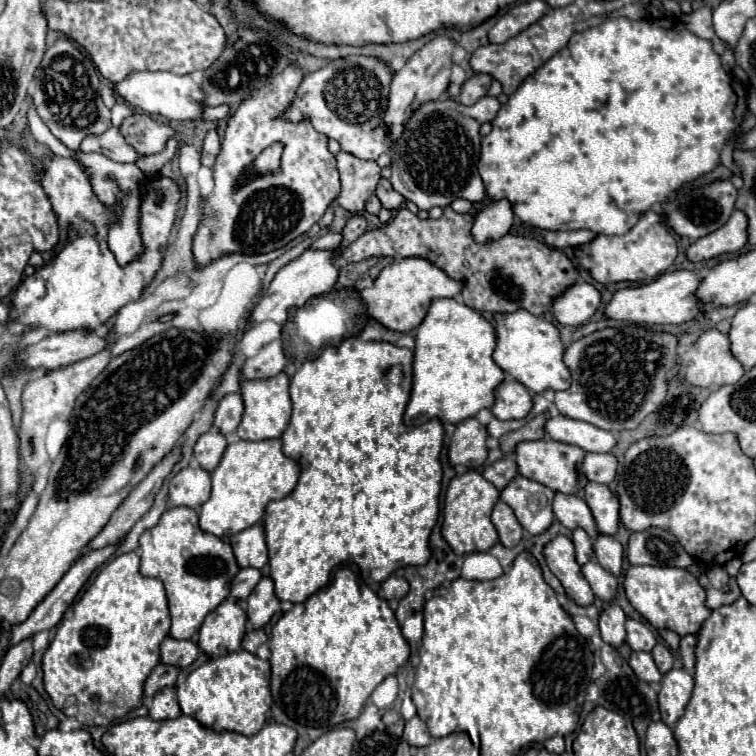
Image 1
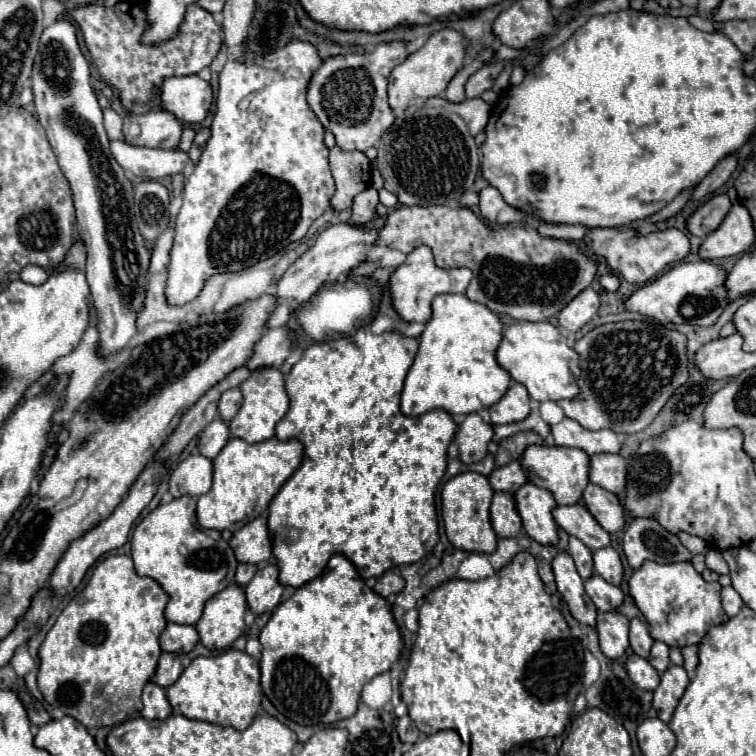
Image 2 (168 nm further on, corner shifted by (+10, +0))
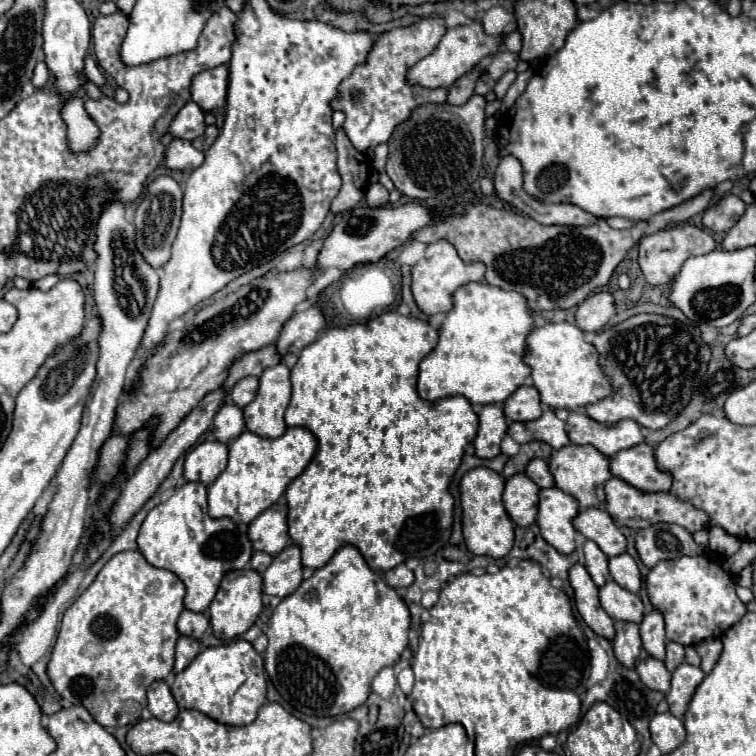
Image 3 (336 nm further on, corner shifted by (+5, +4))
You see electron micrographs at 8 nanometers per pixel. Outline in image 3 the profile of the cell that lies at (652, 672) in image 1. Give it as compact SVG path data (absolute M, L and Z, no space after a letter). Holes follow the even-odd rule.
M656 658L640 660L636 666L636 672L638 672L642 684L646 684L650 690L658 690L664 694L670 690L672 674L666 670L662 660L656 660Z

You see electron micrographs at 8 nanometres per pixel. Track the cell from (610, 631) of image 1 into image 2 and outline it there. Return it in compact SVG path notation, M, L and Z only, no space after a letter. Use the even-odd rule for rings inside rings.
M599 612L597 614L597 634L601 650L607 658L621 658L629 648L627 640L629 620L619 612Z

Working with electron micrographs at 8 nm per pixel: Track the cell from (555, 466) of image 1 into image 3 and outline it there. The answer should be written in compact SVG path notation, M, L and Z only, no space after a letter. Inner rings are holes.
M568 444L568 446L552 452L550 472L554 474L556 486L562 492L574 496L580 502L580 510L596 508L596 506L604 504L604 500L606 500L604 484L612 478L610 460L606 456L602 456L602 452L598 452L594 446L574 446L574 444Z

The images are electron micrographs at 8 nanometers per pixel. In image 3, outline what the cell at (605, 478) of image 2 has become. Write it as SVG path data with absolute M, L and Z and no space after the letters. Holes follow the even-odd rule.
M646 442L610 458L610 470L624 482L644 492L666 492L672 486L670 472L662 472L654 460L654 448Z

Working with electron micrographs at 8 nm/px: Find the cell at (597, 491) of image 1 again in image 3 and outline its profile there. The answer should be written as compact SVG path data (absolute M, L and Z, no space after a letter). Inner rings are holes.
M612 478L606 484L606 512L612 516L612 520L620 528L630 526L634 530L640 530L640 528L656 524L656 522L680 524L682 526L682 512L686 512L686 508L690 508L690 506L684 504L672 492L642 492L642 490L626 484L620 478Z

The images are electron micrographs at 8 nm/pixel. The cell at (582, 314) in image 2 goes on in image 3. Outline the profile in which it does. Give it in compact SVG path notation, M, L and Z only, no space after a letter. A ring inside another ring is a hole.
M596 292L588 296L576 312L576 324L584 332L600 332L608 324L608 320L616 314L616 304L612 294Z

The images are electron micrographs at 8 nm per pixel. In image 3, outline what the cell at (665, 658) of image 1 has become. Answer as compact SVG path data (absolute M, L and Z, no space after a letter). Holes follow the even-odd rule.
M668 642L666 644L666 668L674 672L674 668L680 666L682 662L684 662L684 646L676 642Z

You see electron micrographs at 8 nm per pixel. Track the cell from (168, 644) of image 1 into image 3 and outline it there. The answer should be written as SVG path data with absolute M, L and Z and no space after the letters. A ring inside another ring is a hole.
M184 610L178 618L178 630L182 636L192 636L196 640L202 638L204 630L210 626L210 618L202 612L190 612L190 610Z

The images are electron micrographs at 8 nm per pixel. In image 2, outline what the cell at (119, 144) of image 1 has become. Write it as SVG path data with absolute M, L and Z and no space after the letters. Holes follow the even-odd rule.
M111 140L111 154L123 170L133 172L139 178L159 180L183 172L189 156L179 150L161 148L137 148L123 140Z

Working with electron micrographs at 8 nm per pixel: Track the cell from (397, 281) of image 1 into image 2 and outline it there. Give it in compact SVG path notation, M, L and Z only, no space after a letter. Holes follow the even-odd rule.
M419 246L407 254L407 260L391 272L389 278L389 292L391 292L391 306L405 322L427 322L431 318L431 300L437 294L463 294L471 282L469 268L455 268L443 270L437 268L433 262L433 254L429 246Z

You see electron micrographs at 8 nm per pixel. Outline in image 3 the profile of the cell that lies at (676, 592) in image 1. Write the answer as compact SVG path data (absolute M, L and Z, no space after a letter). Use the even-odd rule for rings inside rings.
M710 554L682 556L678 560L658 562L646 576L646 590L648 590L652 606L664 614L668 640L678 642L682 646L696 646L698 642L706 638L720 638L730 626L734 626L746 614L746 604L736 596L734 576L722 568L722 562L718 556L710 556Z

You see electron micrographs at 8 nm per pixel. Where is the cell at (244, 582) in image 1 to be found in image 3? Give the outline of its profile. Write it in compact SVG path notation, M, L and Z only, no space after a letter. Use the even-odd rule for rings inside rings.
M254 552L252 560L250 560L250 566L262 574L270 566L270 562L272 562L270 554L266 554L266 552Z

